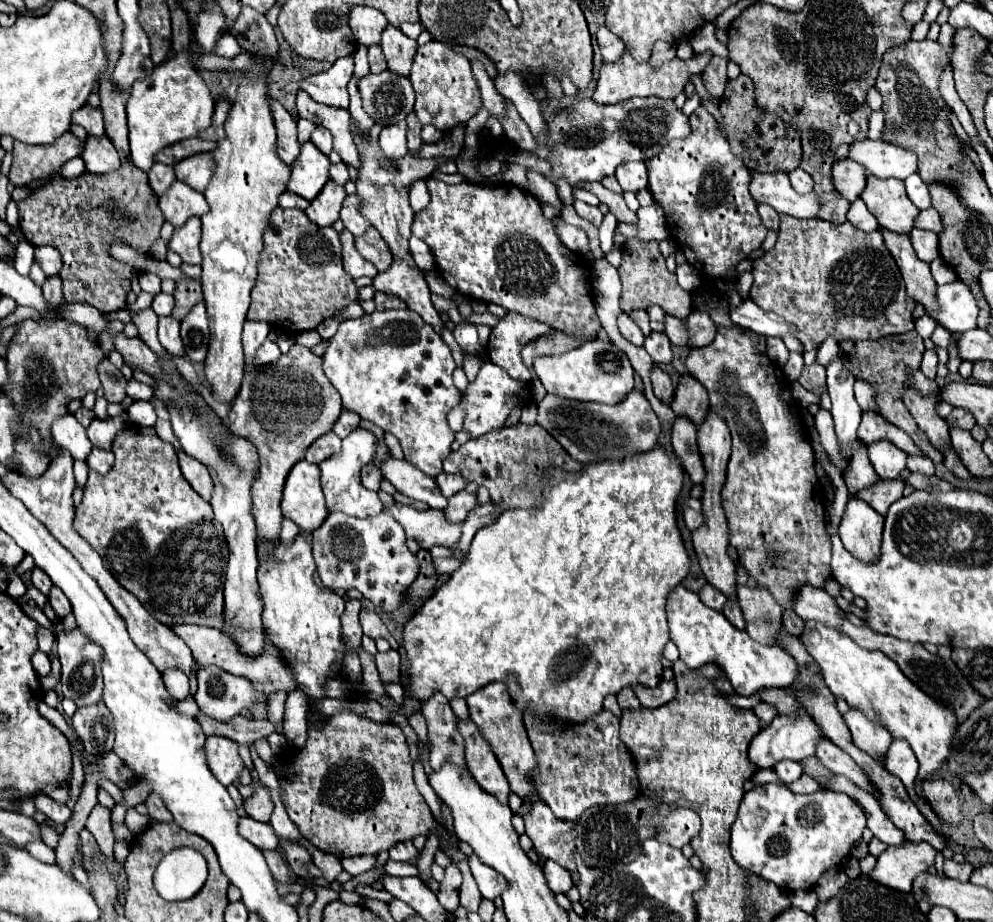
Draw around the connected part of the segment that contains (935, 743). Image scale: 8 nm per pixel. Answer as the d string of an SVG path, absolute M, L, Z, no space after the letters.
M808 622L800 642L818 664L820 676L834 696L842 696L852 708L864 710L870 718L882 720L894 738L904 738L912 746L920 762L920 778L940 768L950 754L950 742L956 732L952 710L944 710L944 706L932 702L928 694L920 692L886 654L864 650L850 636L828 628L822 622Z

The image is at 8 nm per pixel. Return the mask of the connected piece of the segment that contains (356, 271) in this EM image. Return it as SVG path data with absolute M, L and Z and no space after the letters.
M348 230L340 232L340 240L342 240L342 260L344 260L344 270L352 276L352 278L374 278L378 274L376 266L370 264L366 258L362 258L358 254L358 250L354 248L354 236Z

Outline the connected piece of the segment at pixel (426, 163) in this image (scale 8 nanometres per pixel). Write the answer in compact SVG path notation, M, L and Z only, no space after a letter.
M352 122L352 134L356 138L356 146L362 158L362 166L358 172L358 180L356 180L356 194L360 196L360 214L380 232L380 236L384 238L384 242L388 244L390 252L394 258L400 258L404 262L408 262L410 266L414 264L412 254L408 250L408 238L410 238L410 228L412 228L412 220L414 220L414 210L408 202L408 188L412 182L428 178L434 168L438 166L438 160L416 160L412 156L404 156L396 162L384 158L382 150L370 142L360 142L356 126Z

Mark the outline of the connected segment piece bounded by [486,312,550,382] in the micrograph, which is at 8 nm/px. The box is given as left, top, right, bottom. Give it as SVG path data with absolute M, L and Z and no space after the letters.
M508 312L494 328L488 338L486 354L490 362L504 368L510 378L518 382L530 382L530 368L522 362L522 348L526 342L536 340L536 336L544 336L550 332L550 326L520 316L516 312Z

